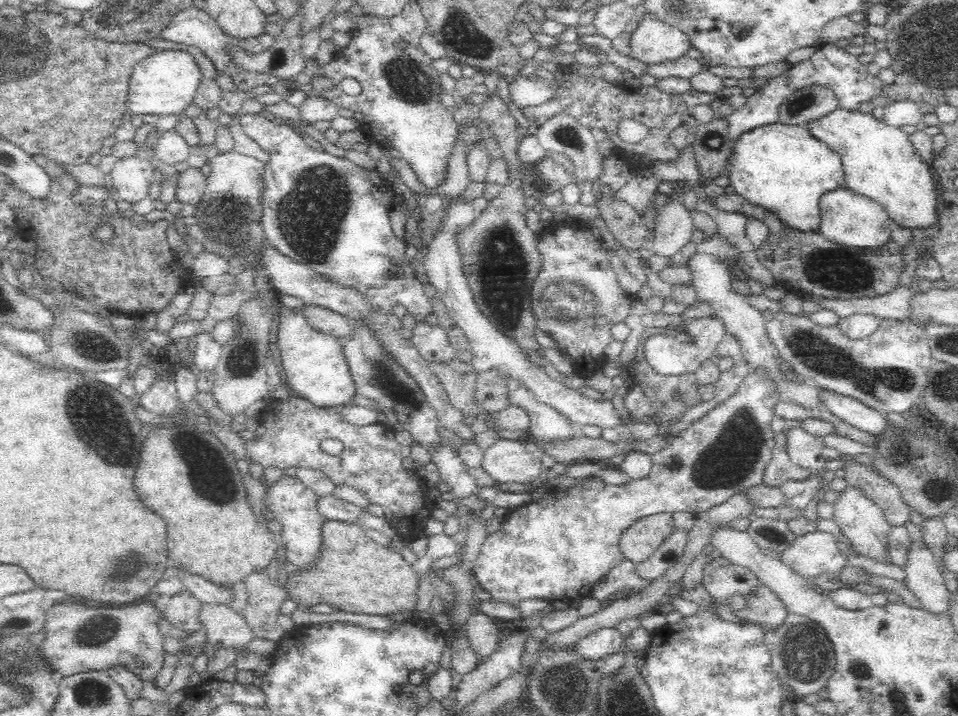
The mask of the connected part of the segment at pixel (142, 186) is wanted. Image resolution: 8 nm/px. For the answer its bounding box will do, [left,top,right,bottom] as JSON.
[109,156,154,205]

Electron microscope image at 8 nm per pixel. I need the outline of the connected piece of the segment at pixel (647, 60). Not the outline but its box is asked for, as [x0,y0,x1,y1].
[630,14,692,65]

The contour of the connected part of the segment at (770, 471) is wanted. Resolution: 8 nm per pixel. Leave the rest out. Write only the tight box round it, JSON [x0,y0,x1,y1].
[763,432,810,487]

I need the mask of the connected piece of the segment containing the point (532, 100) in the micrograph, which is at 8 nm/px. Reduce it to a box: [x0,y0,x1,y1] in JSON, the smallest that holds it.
[509,77,554,108]

